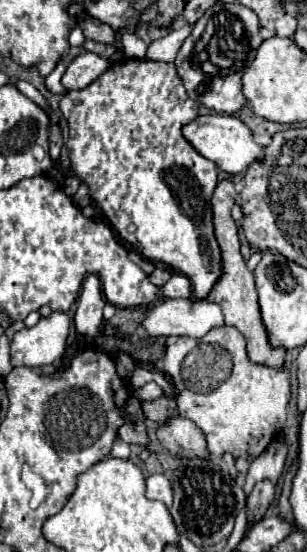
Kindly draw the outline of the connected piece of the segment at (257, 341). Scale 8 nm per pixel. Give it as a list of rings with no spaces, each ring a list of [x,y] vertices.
[[[224,179],[216,185],[214,195],[212,195],[212,211],[214,211],[214,227],[216,227],[216,239],[220,243],[222,249],[222,259],[224,259],[224,275],[220,277],[220,283],[210,291],[208,301],[218,303],[222,307],[224,313],[224,321],[226,325],[236,327],[248,341],[248,359],[254,365],[266,365],[272,369],[280,369],[284,365],[284,357],[286,351],[284,349],[272,349],[268,343],[268,333],[262,325],[260,319],[260,307],[258,307],[258,295],[254,289],[254,275],[252,271],[248,271],[242,255],[240,255],[240,241],[238,241],[238,227],[230,215],[230,209],[234,205],[234,197],[236,197],[236,189],[234,183],[230,179]]]

